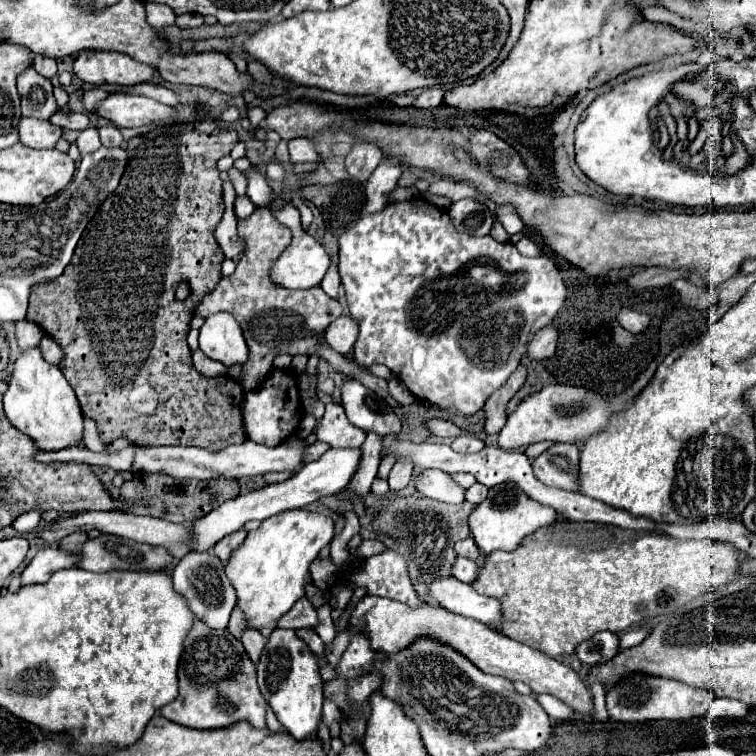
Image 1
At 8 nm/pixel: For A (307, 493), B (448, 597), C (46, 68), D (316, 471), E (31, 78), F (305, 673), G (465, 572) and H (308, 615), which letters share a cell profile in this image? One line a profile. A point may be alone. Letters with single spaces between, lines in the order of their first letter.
A D
B
C
E
F
G
H

